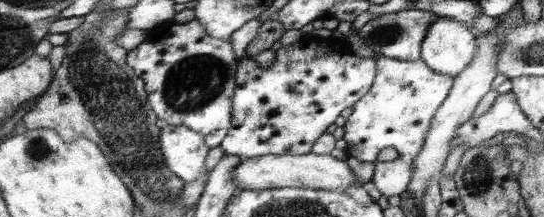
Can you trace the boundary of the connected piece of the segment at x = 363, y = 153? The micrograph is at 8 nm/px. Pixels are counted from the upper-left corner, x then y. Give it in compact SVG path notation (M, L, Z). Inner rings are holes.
M376 56L375 84L355 107L344 125L345 153L364 163L373 163L374 177L371 183L382 196L389 198L404 194L415 171L413 162L425 145L430 124L436 112L443 106L455 79L438 74L422 59L416 62ZM394 147L398 157L393 161L379 161L380 150Z

